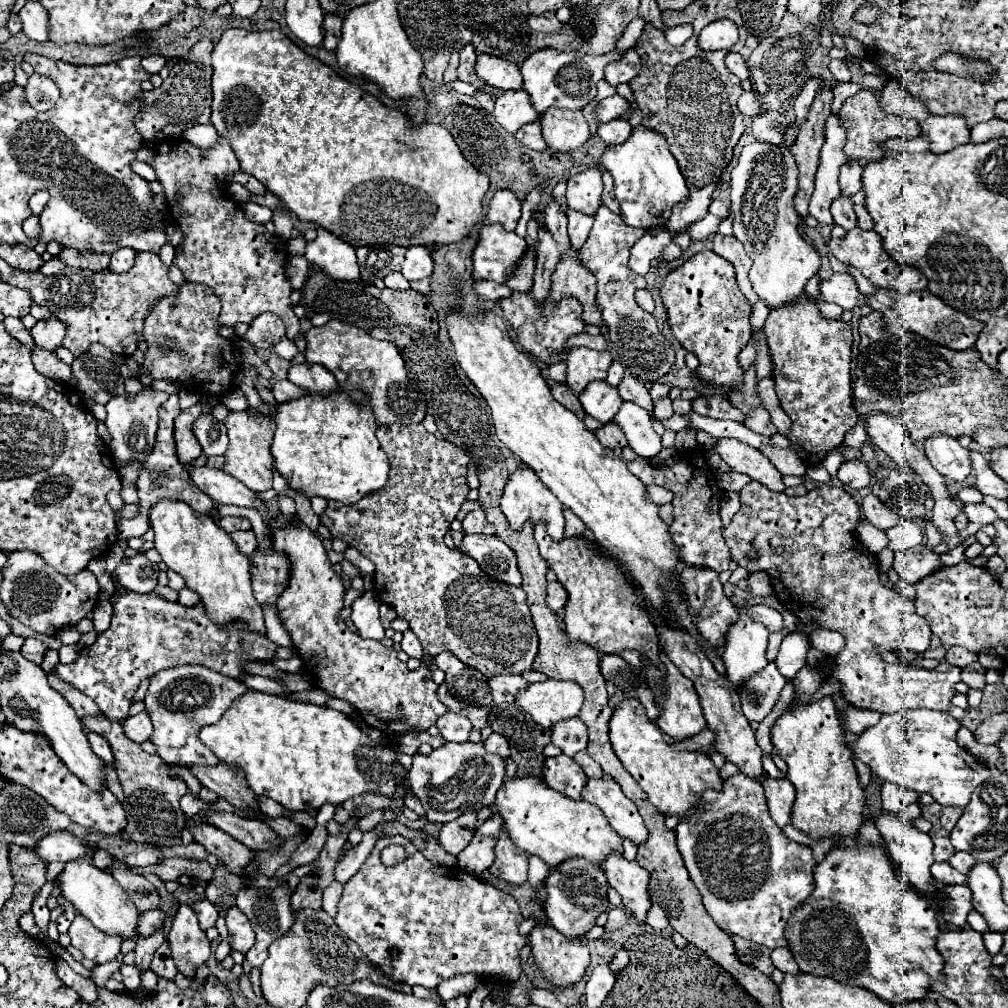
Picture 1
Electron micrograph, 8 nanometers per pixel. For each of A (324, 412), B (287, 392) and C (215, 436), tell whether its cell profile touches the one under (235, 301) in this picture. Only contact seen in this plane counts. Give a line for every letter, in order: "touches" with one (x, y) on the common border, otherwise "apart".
A: apart
B: apart
C: apart

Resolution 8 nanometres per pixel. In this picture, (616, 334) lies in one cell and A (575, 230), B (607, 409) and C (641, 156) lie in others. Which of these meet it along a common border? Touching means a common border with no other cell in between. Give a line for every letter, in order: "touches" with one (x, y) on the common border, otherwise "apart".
A: touches (589, 232)
B: apart
C: touches (631, 225)

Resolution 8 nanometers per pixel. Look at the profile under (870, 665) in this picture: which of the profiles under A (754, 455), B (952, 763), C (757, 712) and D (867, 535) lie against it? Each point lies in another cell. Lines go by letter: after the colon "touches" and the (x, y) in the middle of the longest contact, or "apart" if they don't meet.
A: touches (767, 486)
B: touches (915, 708)
C: apart
D: touches (866, 548)

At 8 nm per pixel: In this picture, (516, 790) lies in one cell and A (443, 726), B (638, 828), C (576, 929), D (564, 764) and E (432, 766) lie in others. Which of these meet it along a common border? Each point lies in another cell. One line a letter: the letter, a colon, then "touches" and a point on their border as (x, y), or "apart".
A: apart
B: touches (605, 817)
C: touches (578, 856)
D: touches (558, 790)
E: touches (496, 791)

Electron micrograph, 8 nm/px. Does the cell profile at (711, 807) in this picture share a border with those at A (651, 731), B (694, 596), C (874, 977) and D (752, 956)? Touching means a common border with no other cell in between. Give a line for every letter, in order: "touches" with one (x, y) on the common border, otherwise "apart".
A: touches (702, 794)
B: apart
C: touches (799, 905)
D: touches (752, 941)

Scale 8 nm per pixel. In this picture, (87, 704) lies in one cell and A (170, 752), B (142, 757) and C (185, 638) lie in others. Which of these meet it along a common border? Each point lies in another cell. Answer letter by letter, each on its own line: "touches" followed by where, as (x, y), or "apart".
A: apart
B: touches (90, 714)
C: touches (78, 689)

